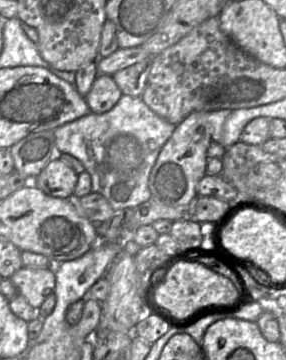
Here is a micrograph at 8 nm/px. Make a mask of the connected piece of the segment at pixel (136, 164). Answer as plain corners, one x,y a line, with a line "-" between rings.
122,95
117,104
109,111
102,113
102,114
95,114
90,112
89,114
76,119
72,122
68,122
54,130
55,135
55,147
56,147
56,153
62,154
67,153
75,158
77,158
82,165
84,166
84,169
86,172
88,172
91,176
91,191
94,193
99,193
102,196
104,196
107,201
110,203
111,207
115,212
123,210
125,208
136,208
140,204
148,201
151,198
151,192
149,189
149,176
151,173
151,170
158,158
159,153
161,152
161,149
165,145
165,143
168,141
168,139
171,137
172,133
175,130
176,125
173,125
166,121
165,119
159,117
156,115
141,99
141,97
134,97
130,95

